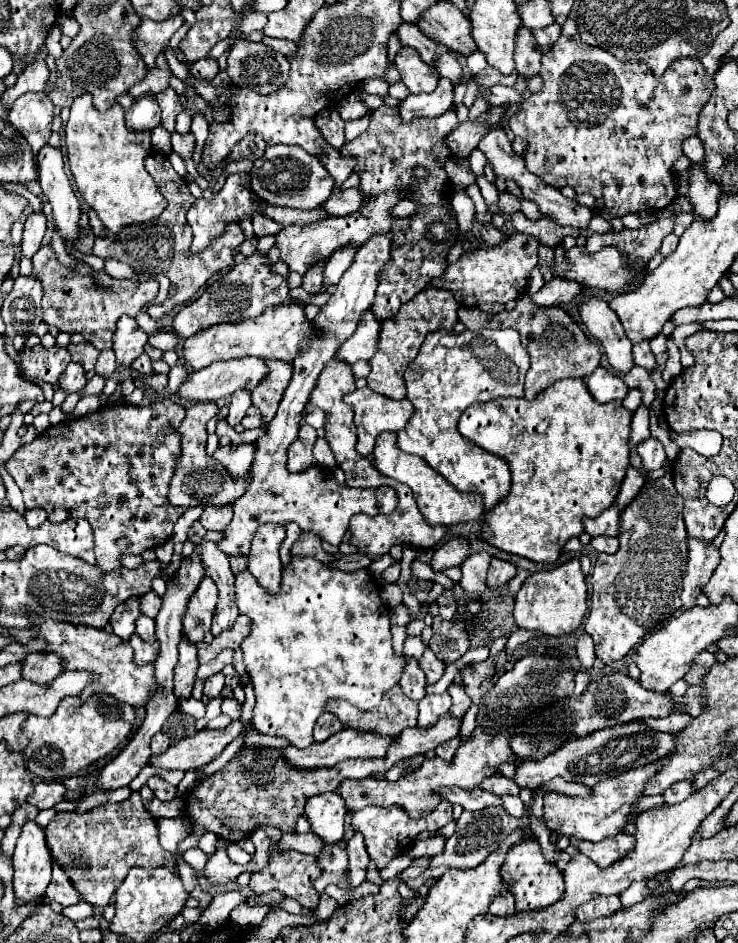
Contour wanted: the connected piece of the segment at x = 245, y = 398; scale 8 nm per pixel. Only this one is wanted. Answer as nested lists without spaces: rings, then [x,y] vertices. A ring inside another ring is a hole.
[[[243,389],[243,391],[235,391],[235,393],[231,395],[227,423],[229,423],[231,427],[239,425],[241,419],[243,419],[243,415],[245,415],[245,411],[247,411],[249,407],[251,407],[251,393],[245,391],[245,389]]]

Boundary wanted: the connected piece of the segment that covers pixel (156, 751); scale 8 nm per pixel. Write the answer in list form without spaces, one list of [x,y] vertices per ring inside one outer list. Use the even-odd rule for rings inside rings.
[[[161,731],[151,739],[151,751],[153,751],[153,755],[161,755],[163,751],[167,751],[169,745],[171,745],[169,735],[165,735],[165,733],[161,733]]]

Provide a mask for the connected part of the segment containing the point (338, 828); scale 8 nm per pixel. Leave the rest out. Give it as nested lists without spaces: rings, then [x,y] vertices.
[[[337,791],[311,797],[305,805],[305,815],[311,821],[313,833],[325,843],[335,843],[343,837],[347,807]]]

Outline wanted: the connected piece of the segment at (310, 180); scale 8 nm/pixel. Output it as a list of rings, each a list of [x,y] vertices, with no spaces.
[[[271,145],[265,155],[253,163],[251,189],[269,205],[293,207],[293,209],[315,209],[323,205],[333,193],[333,179],[315,155],[295,145]]]

